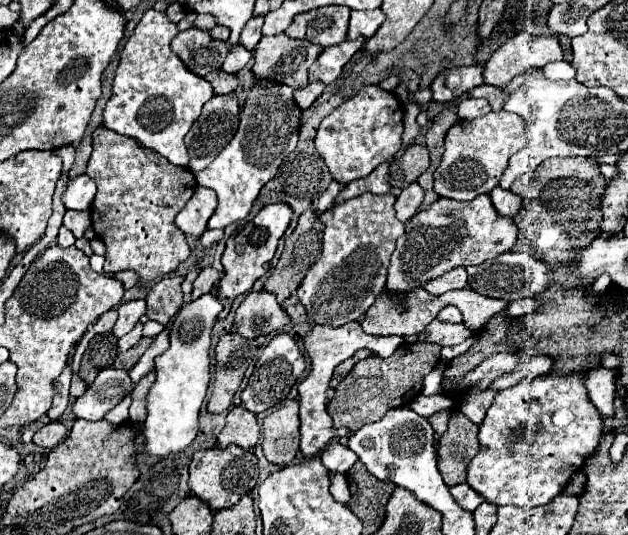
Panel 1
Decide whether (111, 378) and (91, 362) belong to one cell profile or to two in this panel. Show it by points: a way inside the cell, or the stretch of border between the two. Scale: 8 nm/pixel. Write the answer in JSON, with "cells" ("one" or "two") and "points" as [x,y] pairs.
{"cells":"two","points":[[88,387],[91,386],[91,384],[93,384],[95,378],[97,377],[97,374],[100,374],[101,370],[106,370],[107,368],[112,367]]}

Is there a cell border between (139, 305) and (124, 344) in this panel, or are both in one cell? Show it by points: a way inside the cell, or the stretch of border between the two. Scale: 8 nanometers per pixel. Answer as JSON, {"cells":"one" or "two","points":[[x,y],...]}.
{"cells":"two","points":[[118,339],[121,339],[123,336],[125,336],[125,334],[128,334],[135,327],[135,324],[137,324],[137,322],[140,322]]}

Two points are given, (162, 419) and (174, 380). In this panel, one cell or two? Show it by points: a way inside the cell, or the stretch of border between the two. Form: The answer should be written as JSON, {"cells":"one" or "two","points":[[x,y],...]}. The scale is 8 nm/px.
{"cells":"one","points":[[167,400]]}

